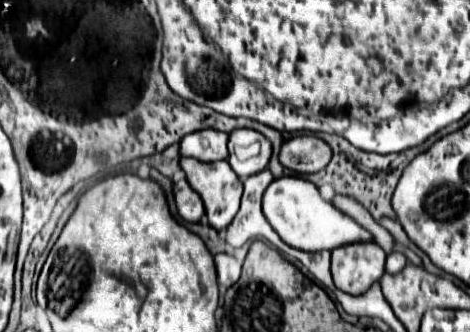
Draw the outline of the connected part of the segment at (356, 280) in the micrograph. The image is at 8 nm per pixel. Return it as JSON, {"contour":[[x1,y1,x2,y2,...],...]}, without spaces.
{"contour":[[360,243,332,251,334,285,352,295,366,293,386,273,386,253,376,243]]}

